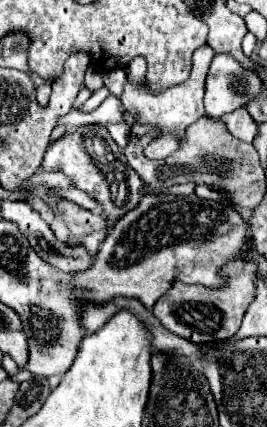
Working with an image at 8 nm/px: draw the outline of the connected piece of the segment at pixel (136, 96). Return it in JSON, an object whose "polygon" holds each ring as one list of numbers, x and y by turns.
{"polygon":[[202,46,194,52,194,64,192,64,192,74,190,78,180,84,180,86,172,86,172,88,166,88,166,90,150,90,146,84,142,86,136,86,132,82,126,82,124,84,124,92,122,92,122,104,124,108,136,112,136,124,152,124,156,126,162,136,160,138,154,138,148,146,146,146,146,158,152,158,152,160,160,160,160,158,166,158,170,156,176,148,178,148,178,140,176,136,178,134,184,134,188,124,196,122,198,118,202,118,206,112,204,112,204,104,202,104,202,98,204,98,204,76,208,74,208,64,212,62,212,48,210,46]]}

